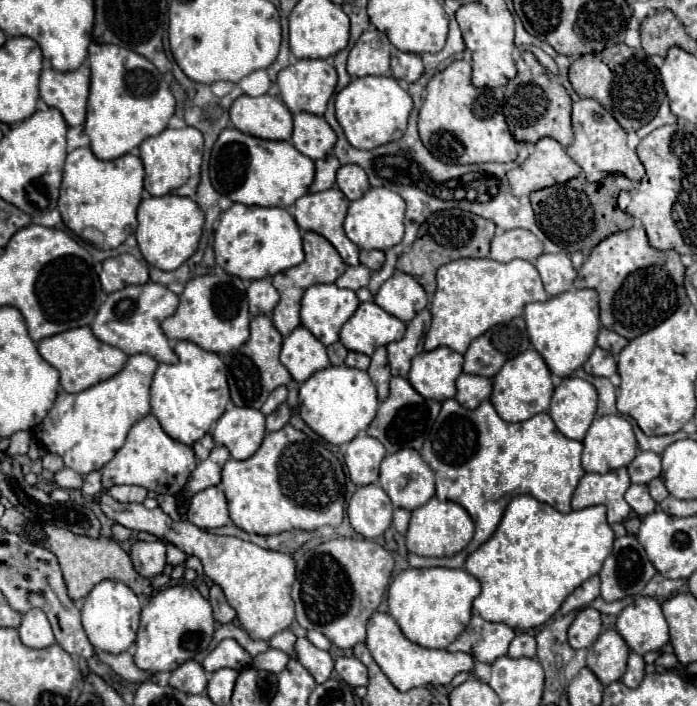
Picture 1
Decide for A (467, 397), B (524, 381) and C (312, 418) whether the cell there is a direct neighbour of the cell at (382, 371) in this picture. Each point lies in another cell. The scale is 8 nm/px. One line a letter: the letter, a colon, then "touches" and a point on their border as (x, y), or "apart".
A: apart
B: apart
C: touches (373, 384)

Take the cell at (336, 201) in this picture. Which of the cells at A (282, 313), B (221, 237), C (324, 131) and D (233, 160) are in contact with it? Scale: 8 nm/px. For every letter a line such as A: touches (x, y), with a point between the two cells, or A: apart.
A: touches (329, 242)
B: touches (295, 221)
C: apart
D: touches (298, 198)

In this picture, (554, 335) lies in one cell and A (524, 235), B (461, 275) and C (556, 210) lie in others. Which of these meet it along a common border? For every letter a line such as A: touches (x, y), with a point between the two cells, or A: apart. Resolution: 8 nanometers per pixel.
A: apart
B: touches (532, 302)
C: apart

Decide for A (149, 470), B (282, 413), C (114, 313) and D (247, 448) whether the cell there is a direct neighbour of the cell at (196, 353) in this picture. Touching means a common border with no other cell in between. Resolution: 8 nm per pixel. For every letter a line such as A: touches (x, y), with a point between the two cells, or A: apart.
A: touches (168, 433)
B: apart
C: touches (175, 354)
D: touches (219, 417)

